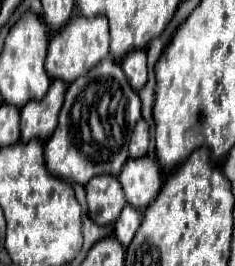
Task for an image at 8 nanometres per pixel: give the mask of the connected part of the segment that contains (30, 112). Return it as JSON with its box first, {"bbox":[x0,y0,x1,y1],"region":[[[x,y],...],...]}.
{"bbox":[20,80,67,142],"region":[[[53,80],[47,96],[43,100],[30,100],[20,112],[20,141],[29,142],[31,138],[47,140],[55,130],[55,120],[59,116],[59,104],[63,104],[63,92],[67,84]]]}

